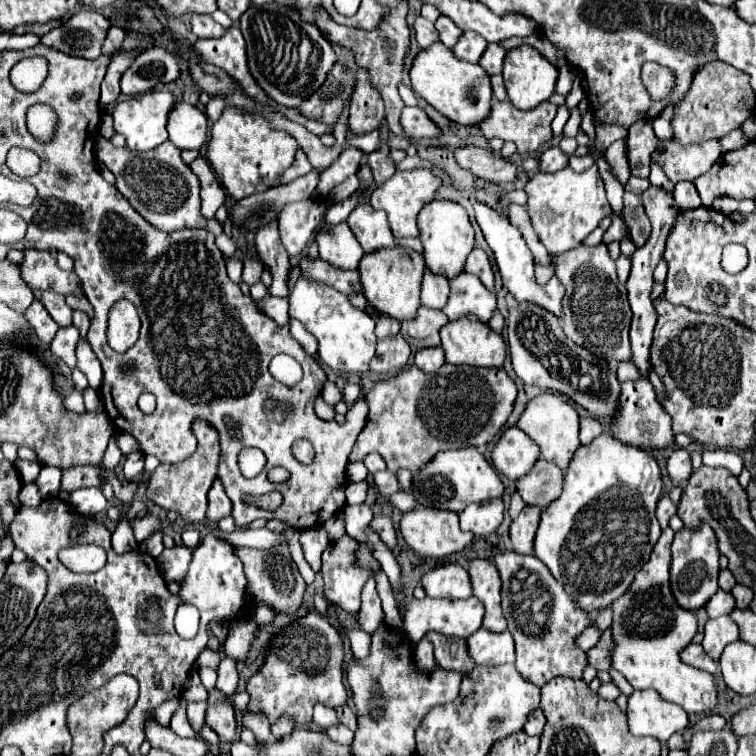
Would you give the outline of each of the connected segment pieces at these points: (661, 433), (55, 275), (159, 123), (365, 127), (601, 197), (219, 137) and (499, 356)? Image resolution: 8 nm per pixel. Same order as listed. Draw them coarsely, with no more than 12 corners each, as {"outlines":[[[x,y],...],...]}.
{"outlines":[[[649,380],[621,384],[609,432],[635,448],[667,450],[671,416]],[[45,250],[23,252],[21,278],[33,290],[83,294],[75,272]],[[151,90],[115,104],[115,132],[129,150],[167,140],[173,92]],[[357,68],[349,132],[377,130],[385,120],[381,94],[367,68]],[[597,166],[537,172],[527,212],[549,254],[611,214]],[[227,106],[205,158],[227,194],[269,190],[297,140]],[[477,318],[439,330],[449,364],[503,366],[507,346]]]}

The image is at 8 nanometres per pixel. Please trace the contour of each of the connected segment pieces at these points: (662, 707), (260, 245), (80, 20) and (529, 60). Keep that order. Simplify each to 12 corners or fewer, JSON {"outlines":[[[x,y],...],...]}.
{"outlines":[[[655,690],[627,702],[633,736],[661,742],[685,730],[689,716]],[[277,222],[255,234],[255,248],[269,268],[271,296],[289,296],[291,262]],[[77,12],[41,42],[95,60],[111,24],[99,12]],[[535,48],[507,52],[509,100],[529,110],[553,94],[557,68]]]}

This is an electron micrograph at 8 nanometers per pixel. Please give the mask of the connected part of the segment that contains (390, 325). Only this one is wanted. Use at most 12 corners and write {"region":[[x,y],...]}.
{"region":[[377,316],[375,334],[379,340],[399,334],[399,320]]}

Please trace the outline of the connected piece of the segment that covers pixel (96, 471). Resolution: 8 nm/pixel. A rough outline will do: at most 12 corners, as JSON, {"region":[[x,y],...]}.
{"region":[[73,466],[62,470],[61,492],[99,486],[101,468]]}

